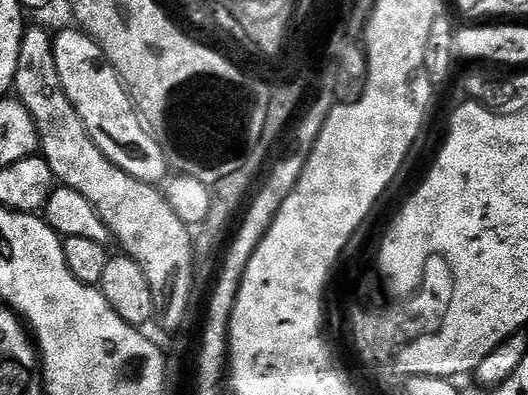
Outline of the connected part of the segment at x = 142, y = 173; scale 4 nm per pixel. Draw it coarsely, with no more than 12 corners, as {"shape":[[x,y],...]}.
{"shape":[[83,29],[54,60],[86,132],[122,172],[170,167],[102,48]]}

